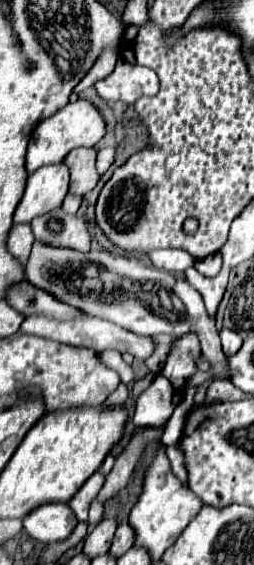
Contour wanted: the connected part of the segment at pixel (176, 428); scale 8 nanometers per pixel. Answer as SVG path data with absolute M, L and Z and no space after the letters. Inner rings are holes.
M190 387L186 390L182 402L176 406L167 426L161 436L161 441L165 446L170 446L177 443L181 436L184 428L184 420L186 414L194 406L194 396L197 387Z

